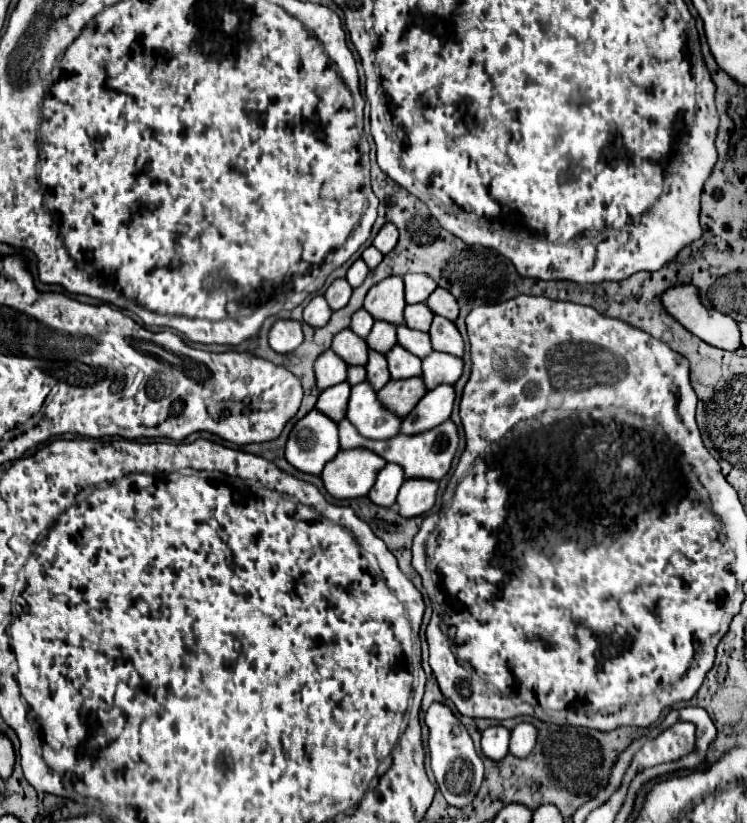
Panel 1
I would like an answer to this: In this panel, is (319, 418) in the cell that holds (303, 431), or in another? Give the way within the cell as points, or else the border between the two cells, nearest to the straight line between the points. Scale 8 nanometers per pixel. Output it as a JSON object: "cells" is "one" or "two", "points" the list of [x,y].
{"cells":"one","points":[[302,430]]}

